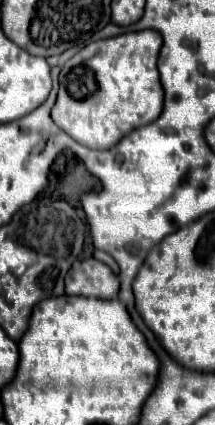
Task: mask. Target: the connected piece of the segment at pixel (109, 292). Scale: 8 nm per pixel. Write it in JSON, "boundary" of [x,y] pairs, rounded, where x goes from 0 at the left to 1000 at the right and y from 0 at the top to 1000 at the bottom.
{"boundary":[[[419,607],[419,612],[353,612],[335,621],[298,659],[298,682],[307,692],[540,701],[549,668],[558,668],[549,654],[493,621]]]}

